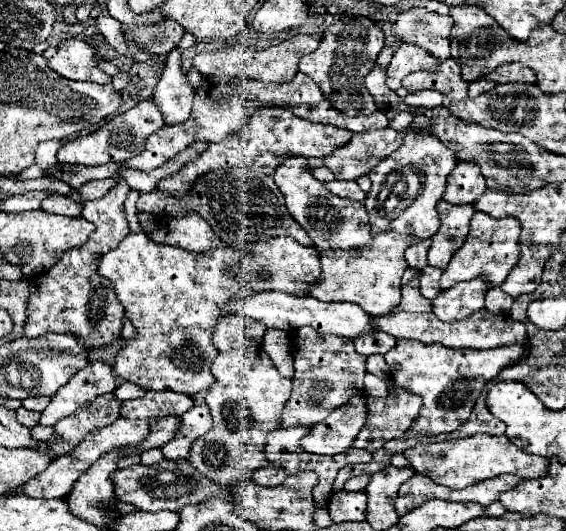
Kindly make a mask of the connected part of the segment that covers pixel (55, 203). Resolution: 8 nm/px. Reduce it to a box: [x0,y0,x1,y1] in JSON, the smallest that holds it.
[42,195,82,217]

